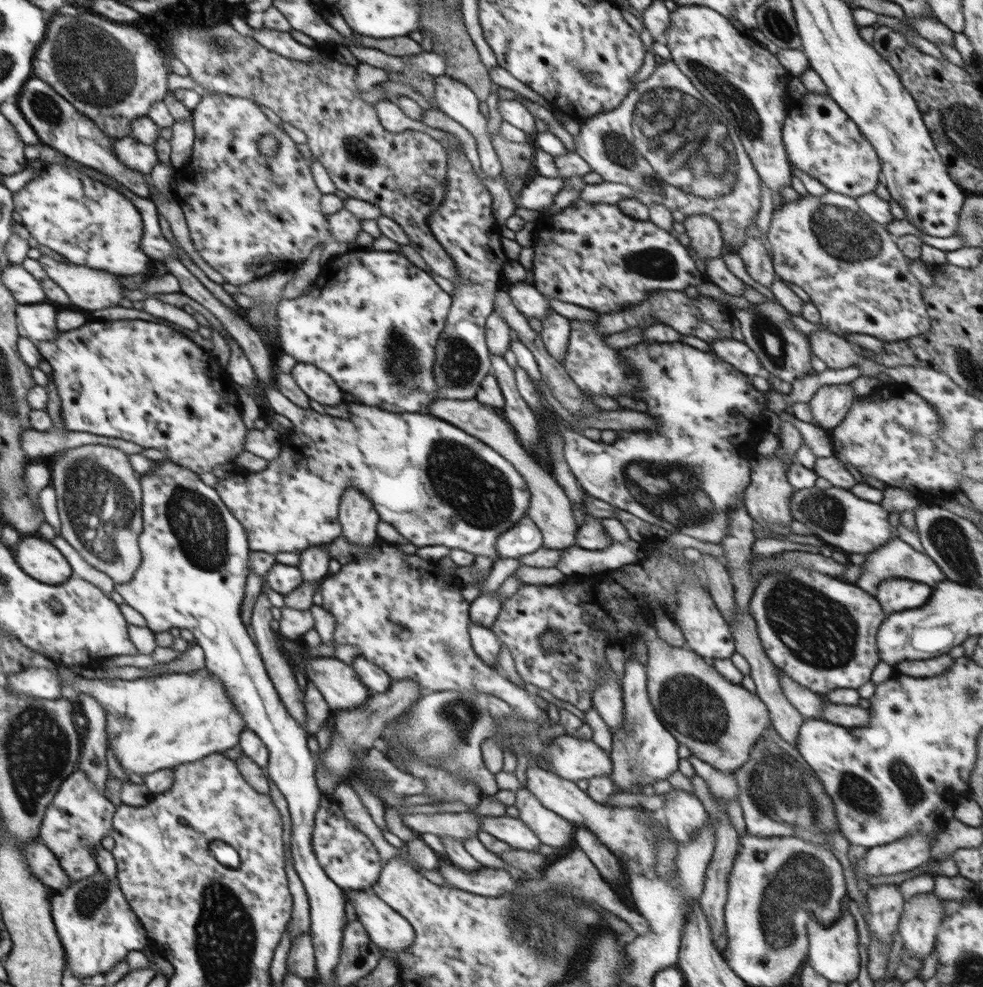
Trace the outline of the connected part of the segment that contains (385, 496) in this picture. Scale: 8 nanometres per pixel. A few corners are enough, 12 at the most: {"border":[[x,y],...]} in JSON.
{"border":[[344,419],[293,427],[214,486],[250,551],[332,543],[351,486],[414,546],[500,558],[520,471],[445,420]]}

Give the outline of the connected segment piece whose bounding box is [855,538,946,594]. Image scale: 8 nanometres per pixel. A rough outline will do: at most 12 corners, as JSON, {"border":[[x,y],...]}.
{"border":[[892,538],[866,555],[856,584],[874,594],[888,578],[930,586],[946,576],[926,554]]}

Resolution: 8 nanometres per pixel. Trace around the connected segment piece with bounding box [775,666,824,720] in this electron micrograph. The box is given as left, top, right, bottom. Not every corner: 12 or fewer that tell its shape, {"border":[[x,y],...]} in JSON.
{"border":[[775,666],[780,686],[805,720],[820,719],[822,698]]}

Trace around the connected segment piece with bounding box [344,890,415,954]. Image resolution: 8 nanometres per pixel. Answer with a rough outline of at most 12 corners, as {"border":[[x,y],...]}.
{"border":[[372,890],[344,891],[372,942],[405,953],[413,926]]}

